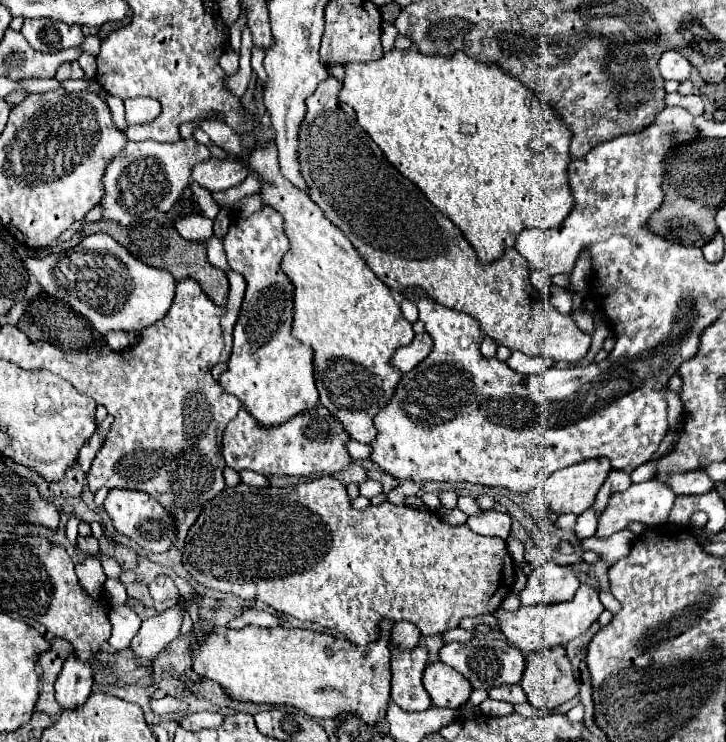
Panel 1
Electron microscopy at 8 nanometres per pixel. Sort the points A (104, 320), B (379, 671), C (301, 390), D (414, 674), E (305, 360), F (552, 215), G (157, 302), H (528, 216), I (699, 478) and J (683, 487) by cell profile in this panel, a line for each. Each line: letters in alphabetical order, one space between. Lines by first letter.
A G
B
C E
D
F H
I J

